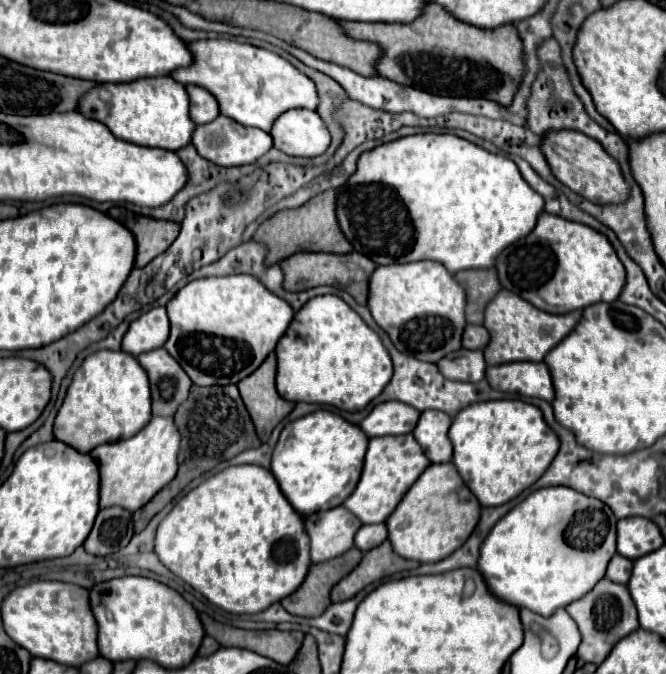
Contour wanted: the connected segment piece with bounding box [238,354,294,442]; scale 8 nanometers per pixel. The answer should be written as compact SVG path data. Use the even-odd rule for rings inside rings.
M270 354L256 372L238 382L240 396L256 426L260 442L266 442L274 426L282 418L286 418L294 408L294 402L286 402L278 396L274 378L276 378L276 356Z

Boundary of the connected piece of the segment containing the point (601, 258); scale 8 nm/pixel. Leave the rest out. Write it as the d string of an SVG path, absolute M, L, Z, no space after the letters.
M540 212L528 236L500 252L496 270L502 288L550 314L582 310L596 302L614 302L626 280L624 266L604 234L586 224L570 222L548 212Z

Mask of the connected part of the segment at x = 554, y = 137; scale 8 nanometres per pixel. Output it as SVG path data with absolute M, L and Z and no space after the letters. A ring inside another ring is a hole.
M552 130L542 136L540 148L548 160L548 166L552 174L570 190L578 192L590 202L596 204L616 204L624 202L628 196L628 184L622 178L618 162L606 154L606 150L594 140L584 136L582 132L576 130Z

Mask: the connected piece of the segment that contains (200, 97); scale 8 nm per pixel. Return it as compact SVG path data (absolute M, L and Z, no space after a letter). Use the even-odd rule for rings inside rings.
M186 86L186 92L190 96L190 120L194 124L208 124L210 120L214 120L220 110L218 110L218 102L216 98L206 92L200 86Z

